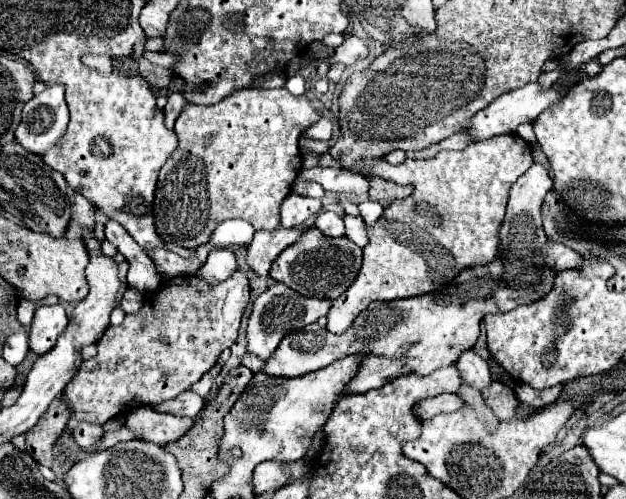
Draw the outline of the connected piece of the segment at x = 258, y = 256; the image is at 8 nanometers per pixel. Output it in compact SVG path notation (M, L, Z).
M277 227L273 231L257 231L251 245L249 245L249 251L247 251L247 263L249 267L267 277L269 275L269 269L271 269L271 263L277 259L277 255L293 245L307 229L283 229L283 227Z

